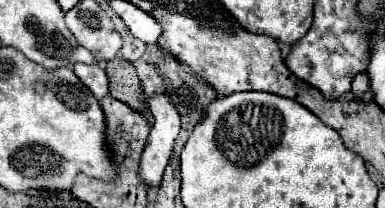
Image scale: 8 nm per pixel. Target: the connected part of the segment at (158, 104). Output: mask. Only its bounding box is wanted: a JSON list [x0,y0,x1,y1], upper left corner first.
[140,93,180,185]

